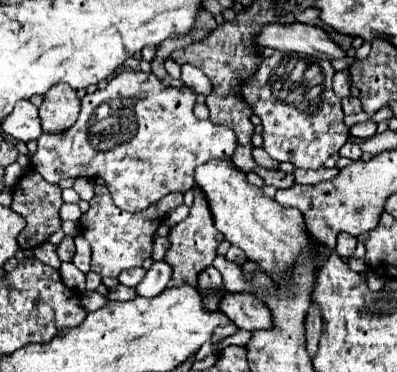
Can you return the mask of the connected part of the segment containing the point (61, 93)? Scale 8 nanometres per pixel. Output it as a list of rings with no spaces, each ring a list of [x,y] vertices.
[[[54,84],[50,92],[44,94],[44,102],[40,106],[40,120],[46,132],[62,132],[70,124],[74,124],[80,112],[80,98],[76,90],[68,84]]]

